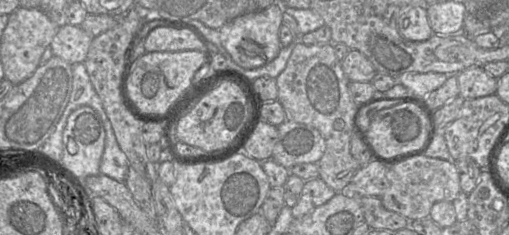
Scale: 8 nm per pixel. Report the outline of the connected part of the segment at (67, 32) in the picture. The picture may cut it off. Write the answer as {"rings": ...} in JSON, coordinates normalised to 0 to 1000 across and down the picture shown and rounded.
{"rings":[[[130,102],[114,123],[98,200],[106,238],[136,272],[163,268],[183,162],[157,111]]]}

